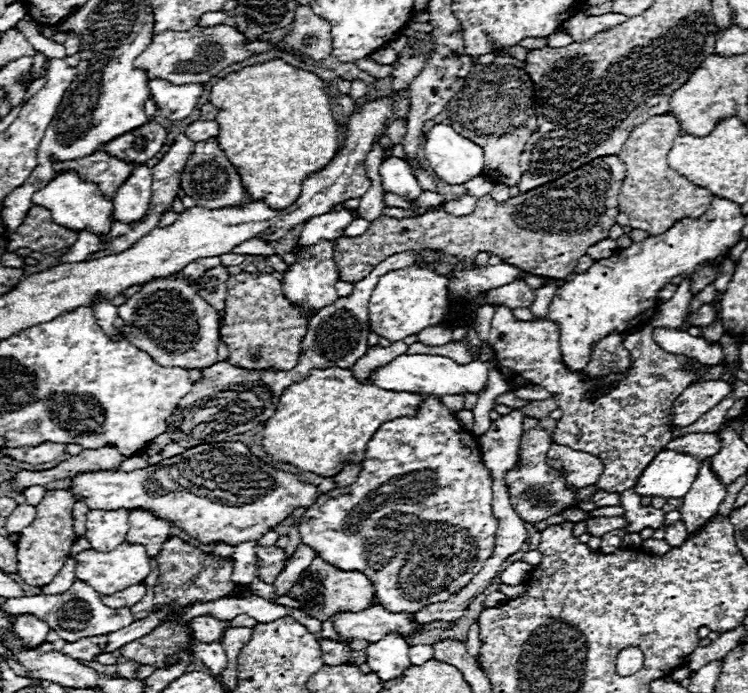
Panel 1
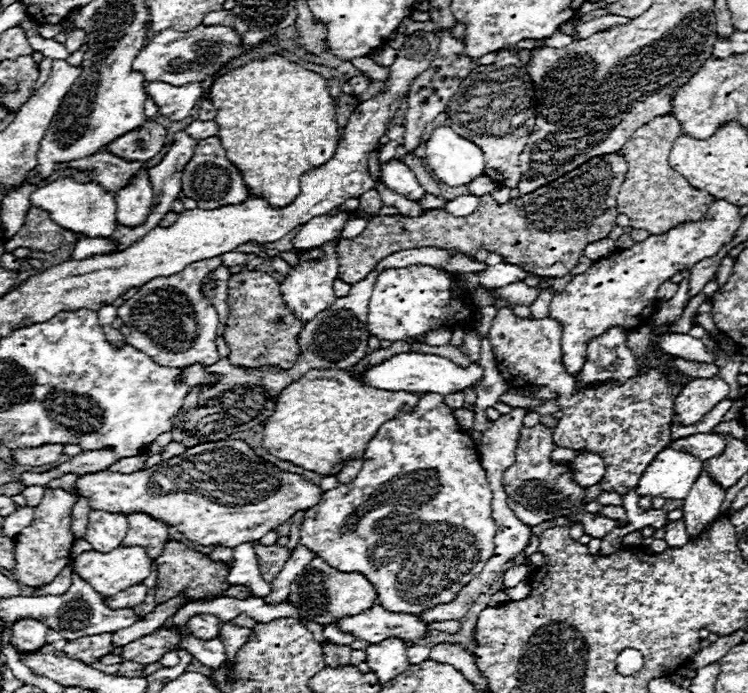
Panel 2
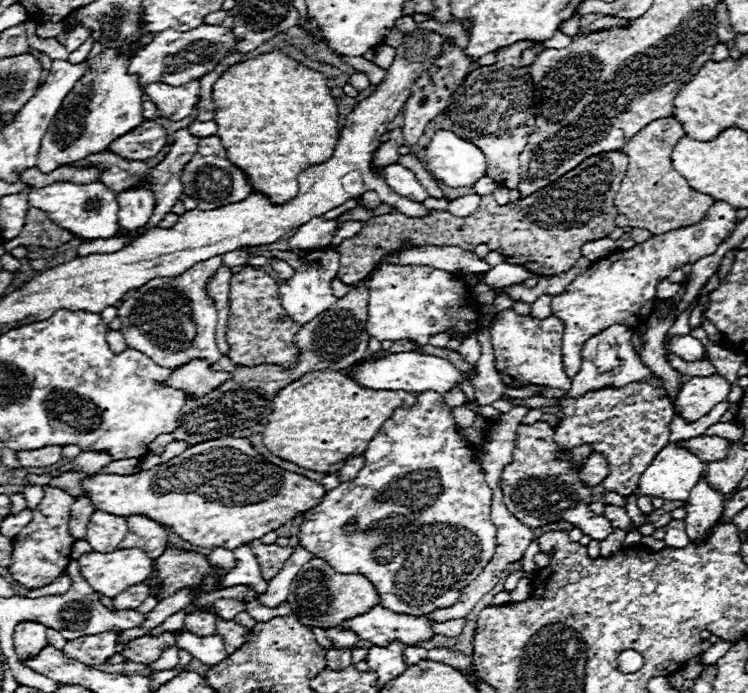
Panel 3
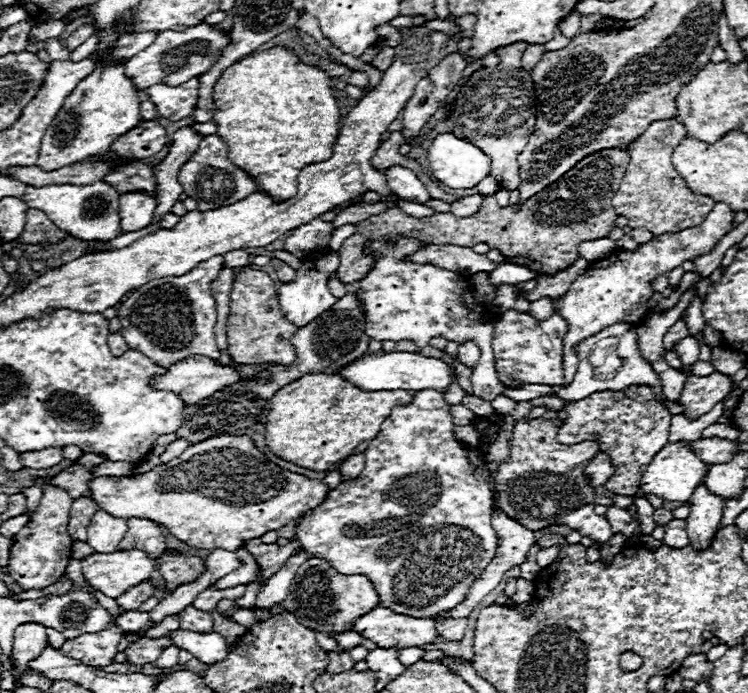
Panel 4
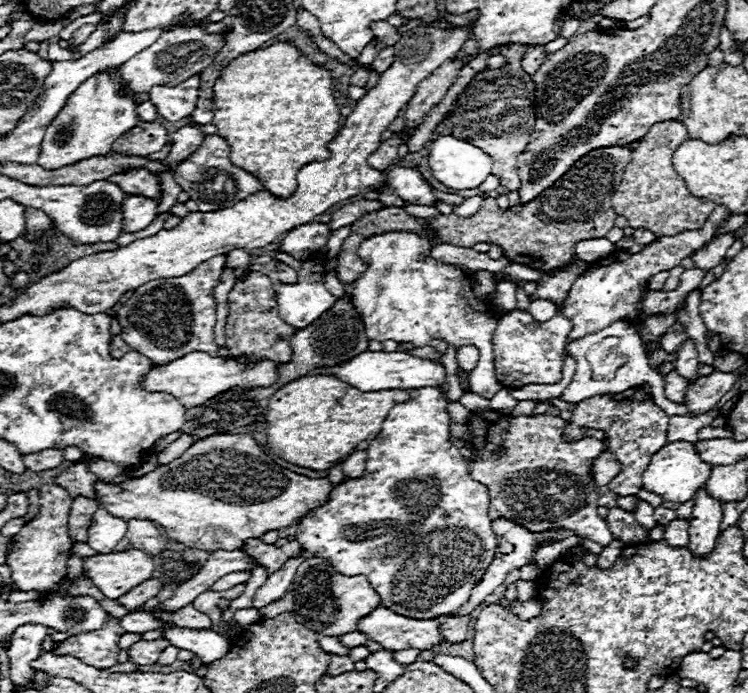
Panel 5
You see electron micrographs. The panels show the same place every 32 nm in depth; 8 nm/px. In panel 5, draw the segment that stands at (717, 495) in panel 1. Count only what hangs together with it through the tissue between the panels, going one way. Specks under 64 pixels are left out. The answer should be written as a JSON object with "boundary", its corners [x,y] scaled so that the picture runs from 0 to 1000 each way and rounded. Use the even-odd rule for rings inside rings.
{"boundary":[[[941,704],[928,713],[930,730],[920,747],[920,768],[922,768],[922,797],[939,805],[947,802],[957,788],[957,773],[963,771],[963,750],[965,750],[965,727],[955,722]]]}

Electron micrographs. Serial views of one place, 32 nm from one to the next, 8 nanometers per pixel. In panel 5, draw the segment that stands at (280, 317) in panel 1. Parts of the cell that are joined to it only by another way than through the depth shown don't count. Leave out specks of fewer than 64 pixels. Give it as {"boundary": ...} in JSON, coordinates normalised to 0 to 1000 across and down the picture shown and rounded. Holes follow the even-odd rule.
{"boundary":[[[332,392],[332,401],[318,401],[305,424],[305,459],[302,459],[302,499],[310,514],[334,511],[340,517],[366,519],[372,525],[388,522],[388,488],[393,485],[390,470],[385,470],[372,453],[369,421],[358,398],[348,392]]]}

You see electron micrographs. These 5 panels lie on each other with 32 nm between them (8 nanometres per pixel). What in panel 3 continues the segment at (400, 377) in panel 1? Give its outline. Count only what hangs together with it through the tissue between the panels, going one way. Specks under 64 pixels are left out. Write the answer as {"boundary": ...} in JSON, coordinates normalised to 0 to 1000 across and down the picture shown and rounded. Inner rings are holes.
{"boundary":[[[529,508],[519,511],[513,517],[484,517],[481,522],[471,525],[460,534],[463,543],[468,543],[476,554],[497,563],[543,563],[543,566],[567,566],[580,563],[596,569],[607,554],[618,548],[618,540],[607,531],[607,525],[596,522],[594,517],[583,514],[567,514],[561,508]]]}

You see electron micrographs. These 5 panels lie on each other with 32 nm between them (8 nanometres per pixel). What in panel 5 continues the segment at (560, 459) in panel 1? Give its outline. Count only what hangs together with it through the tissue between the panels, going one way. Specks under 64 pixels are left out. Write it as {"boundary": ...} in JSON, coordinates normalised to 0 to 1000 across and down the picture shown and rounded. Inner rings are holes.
{"boundary":[[[805,652],[805,658],[799,658],[799,664],[794,667],[794,672],[791,672],[791,684],[794,684],[794,690],[797,690],[797,696],[802,698],[802,701],[810,701],[810,698],[816,698],[816,693],[826,684],[832,678],[832,670],[821,661],[821,655],[818,652]]]}

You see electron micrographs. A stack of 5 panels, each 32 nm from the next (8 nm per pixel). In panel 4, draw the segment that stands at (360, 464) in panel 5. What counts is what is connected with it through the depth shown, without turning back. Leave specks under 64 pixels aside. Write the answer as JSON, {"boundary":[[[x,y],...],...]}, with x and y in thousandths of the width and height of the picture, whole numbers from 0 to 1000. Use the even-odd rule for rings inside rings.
{"boundary":[[[479,652],[479,655],[473,655],[473,658],[465,658],[463,667],[460,667],[457,675],[455,675],[457,690],[460,690],[460,693],[479,690],[481,681],[487,678],[487,664],[489,664],[489,655],[487,655],[487,652]]]}

